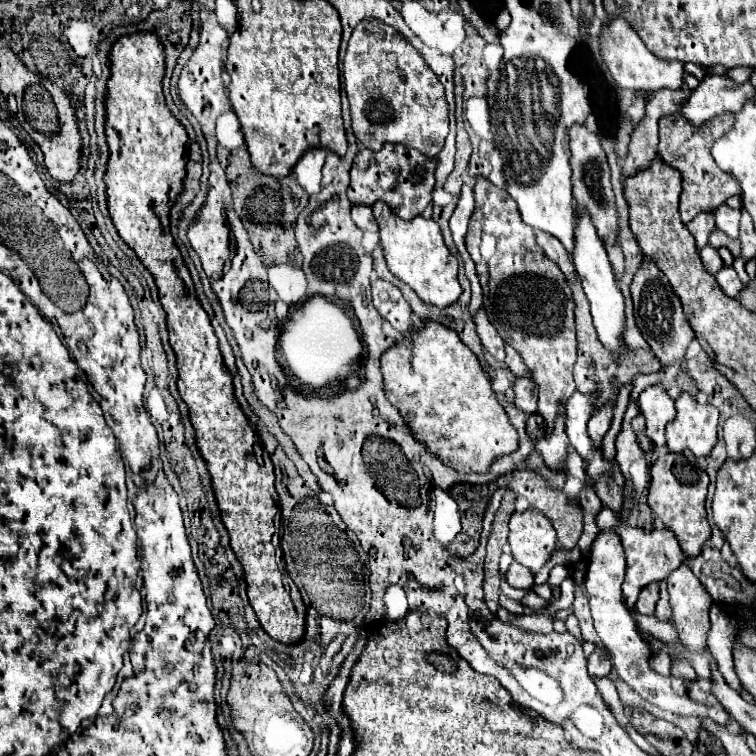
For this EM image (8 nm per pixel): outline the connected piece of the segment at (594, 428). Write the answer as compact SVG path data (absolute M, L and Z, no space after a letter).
M608 402L600 411L595 410L588 422L588 434L596 446L602 446L602 438L606 436L613 417L614 405Z

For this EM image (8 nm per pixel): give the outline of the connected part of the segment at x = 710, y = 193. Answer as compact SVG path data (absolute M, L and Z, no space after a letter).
M722 112L720 116L708 120L708 124L704 124L700 128L692 128L692 124L688 124L688 120L684 120L684 116L680 116L680 114L662 116L658 122L658 128L660 128L658 158L662 162L666 162L668 166L676 168L684 178L682 180L684 190L680 196L680 214L682 214L684 224L688 224L700 212L714 212L730 196L740 196L738 180L730 172L720 170L710 154L712 144L724 132L728 132L732 128L732 124L734 124L734 114L730 114L730 112Z

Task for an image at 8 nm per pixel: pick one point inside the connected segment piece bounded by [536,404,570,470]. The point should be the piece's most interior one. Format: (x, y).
(553, 449)

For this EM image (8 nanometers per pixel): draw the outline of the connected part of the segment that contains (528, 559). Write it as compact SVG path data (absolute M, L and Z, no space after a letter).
M534 508L514 512L510 518L508 544L516 562L538 572L556 550L556 530L552 522Z

